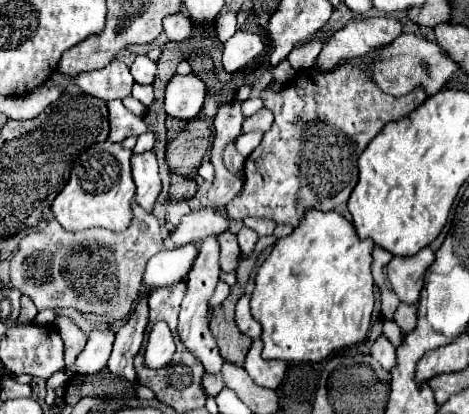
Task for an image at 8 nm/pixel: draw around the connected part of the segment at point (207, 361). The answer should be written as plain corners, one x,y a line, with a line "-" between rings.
207,236
203,240
203,246
201,246
201,252
197,256
197,262
195,266
191,268
191,274
187,276
187,294
183,298
183,304
181,304
181,312
179,312
179,338
181,342
185,344
185,348
203,362
205,370
207,372
219,372
221,366
223,366
223,358
217,350
217,344
215,344
215,338
209,330
209,320
207,320
207,302
215,290
215,284
219,282
219,246
217,246
217,240
215,236

